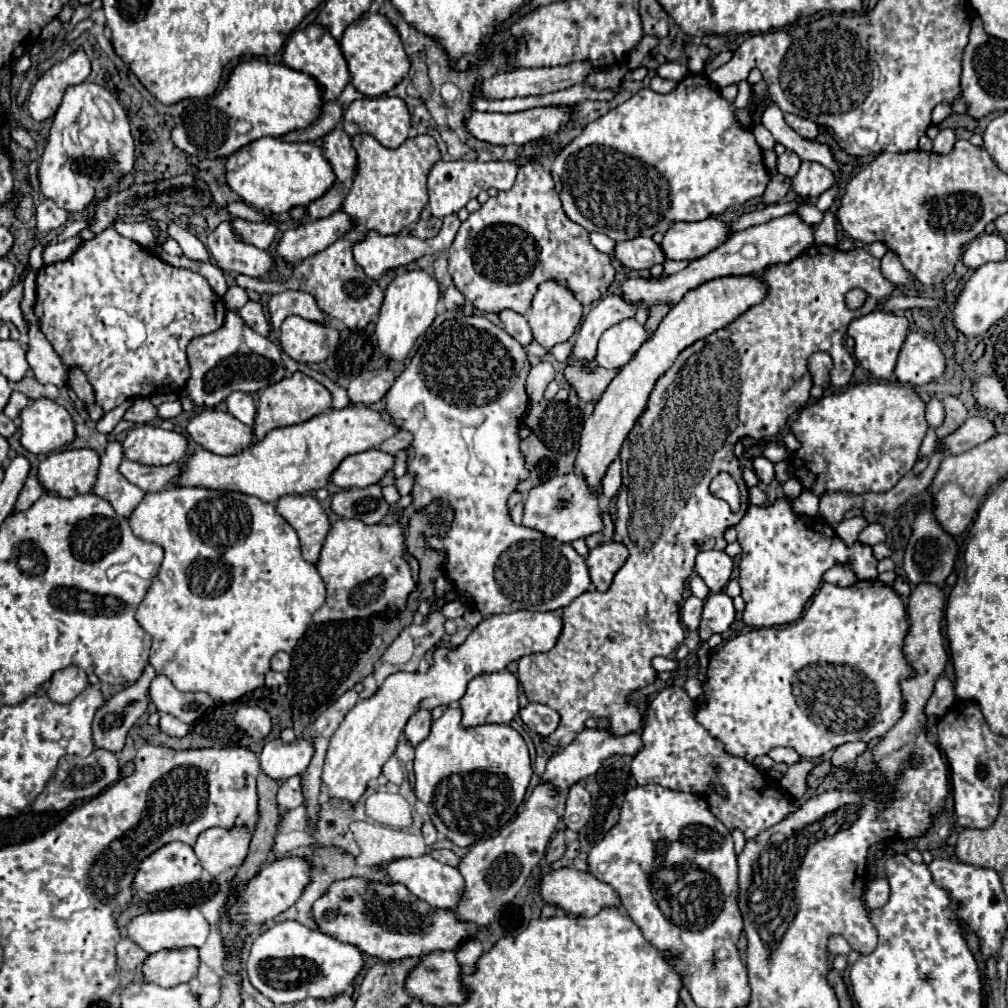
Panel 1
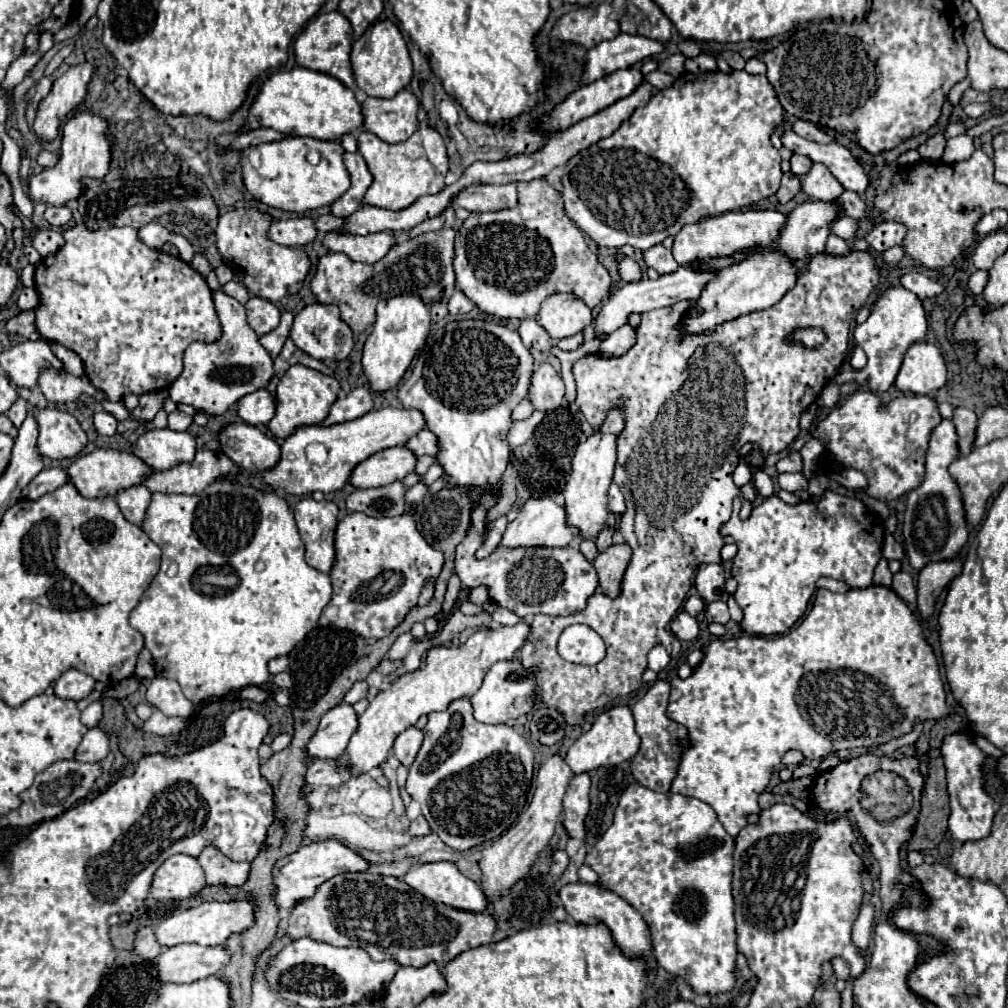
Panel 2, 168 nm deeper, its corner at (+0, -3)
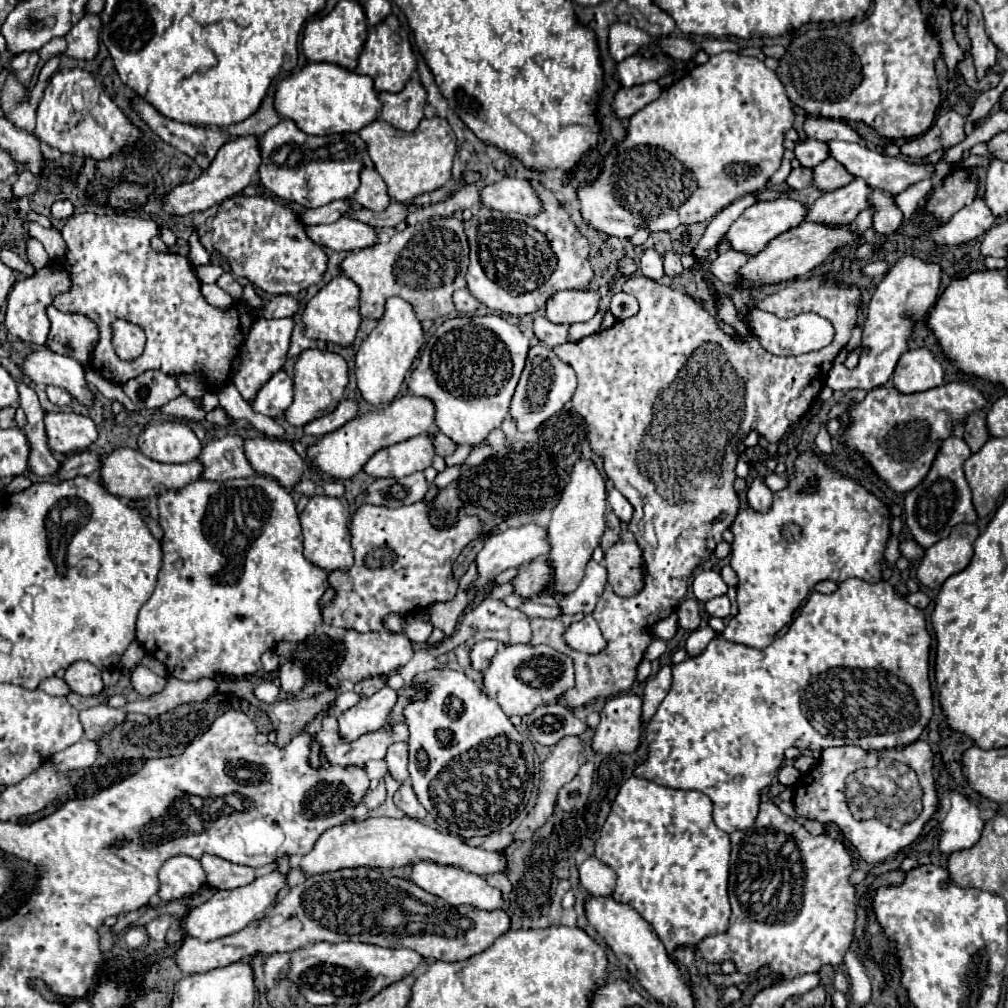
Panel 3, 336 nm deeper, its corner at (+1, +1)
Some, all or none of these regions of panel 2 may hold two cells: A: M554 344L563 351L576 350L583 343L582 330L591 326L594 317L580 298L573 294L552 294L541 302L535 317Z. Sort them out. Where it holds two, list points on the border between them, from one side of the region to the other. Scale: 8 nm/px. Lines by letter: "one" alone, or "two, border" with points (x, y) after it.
A: two, border (581, 333), (574, 333), (557, 339), (554, 342)

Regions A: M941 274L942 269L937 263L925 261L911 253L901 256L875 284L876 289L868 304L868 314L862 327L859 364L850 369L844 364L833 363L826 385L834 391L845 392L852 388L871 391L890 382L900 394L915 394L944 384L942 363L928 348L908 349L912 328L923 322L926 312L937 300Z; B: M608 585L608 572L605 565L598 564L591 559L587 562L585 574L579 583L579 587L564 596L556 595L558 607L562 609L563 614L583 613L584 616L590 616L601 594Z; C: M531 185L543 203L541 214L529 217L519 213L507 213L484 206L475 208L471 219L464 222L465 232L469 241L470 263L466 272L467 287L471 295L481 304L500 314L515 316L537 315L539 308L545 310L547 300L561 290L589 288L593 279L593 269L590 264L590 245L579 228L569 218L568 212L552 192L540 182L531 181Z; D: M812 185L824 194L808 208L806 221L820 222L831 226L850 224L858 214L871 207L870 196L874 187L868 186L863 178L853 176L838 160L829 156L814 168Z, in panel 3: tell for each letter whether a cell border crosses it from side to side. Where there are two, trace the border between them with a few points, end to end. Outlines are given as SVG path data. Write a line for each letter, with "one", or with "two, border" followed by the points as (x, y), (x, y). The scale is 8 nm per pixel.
A: two, border (908, 349), (896, 361), (890, 382)
B: one
C: one
D: two, border (855, 176), (845, 185), (824, 192)

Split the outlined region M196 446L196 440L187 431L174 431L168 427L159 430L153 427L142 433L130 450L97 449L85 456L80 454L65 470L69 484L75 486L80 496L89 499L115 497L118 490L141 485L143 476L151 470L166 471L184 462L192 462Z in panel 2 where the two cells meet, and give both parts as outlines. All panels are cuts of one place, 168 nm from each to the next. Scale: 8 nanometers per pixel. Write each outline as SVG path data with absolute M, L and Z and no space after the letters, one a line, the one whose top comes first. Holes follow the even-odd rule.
M153 427L138 437L130 453L140 458L151 470L166 471L184 462L192 462L196 446L196 440L187 431Z
M97 449L86 455L75 457L70 466L66 466L69 484L73 484L80 496L84 498L99 498L113 496L118 490L141 485L144 475L151 471L150 467L144 464L140 458L130 453L130 450Z

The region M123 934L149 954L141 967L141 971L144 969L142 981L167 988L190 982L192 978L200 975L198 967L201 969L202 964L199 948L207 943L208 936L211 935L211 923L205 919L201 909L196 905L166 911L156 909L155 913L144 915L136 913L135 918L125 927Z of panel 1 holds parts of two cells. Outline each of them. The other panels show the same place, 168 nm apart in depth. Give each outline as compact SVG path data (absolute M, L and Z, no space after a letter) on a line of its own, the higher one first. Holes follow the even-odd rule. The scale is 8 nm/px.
M196 905L166 911L156 909L155 913L144 913L144 915L139 915L139 912L136 913L135 918L125 927L123 934L130 937L148 954L157 953L162 949L202 948L207 943L208 936L211 935L211 923L205 919L201 909Z
M199 948L162 949L149 954L144 960L141 967L141 971L144 969L144 977L141 979L164 988L175 987L197 978L200 975L198 967L202 967Z

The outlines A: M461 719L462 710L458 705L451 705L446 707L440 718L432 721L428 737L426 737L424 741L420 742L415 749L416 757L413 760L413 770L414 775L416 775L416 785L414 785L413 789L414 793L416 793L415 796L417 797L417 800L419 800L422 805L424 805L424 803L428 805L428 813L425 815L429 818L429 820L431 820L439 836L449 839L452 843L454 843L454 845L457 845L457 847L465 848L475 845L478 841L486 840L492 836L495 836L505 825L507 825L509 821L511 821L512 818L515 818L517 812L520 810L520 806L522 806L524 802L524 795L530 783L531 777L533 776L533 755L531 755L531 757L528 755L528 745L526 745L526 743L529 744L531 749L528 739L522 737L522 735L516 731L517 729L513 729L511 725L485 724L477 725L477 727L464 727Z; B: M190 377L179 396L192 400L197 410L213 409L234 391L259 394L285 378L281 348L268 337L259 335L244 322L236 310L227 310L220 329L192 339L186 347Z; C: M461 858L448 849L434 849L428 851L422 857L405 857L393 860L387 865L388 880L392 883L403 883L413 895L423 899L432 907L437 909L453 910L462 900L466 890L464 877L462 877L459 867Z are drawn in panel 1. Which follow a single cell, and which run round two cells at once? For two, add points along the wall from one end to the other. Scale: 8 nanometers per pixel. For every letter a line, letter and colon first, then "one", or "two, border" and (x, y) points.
A: one
B: one
C: two, border (428, 852), (436, 859), (456, 868)

